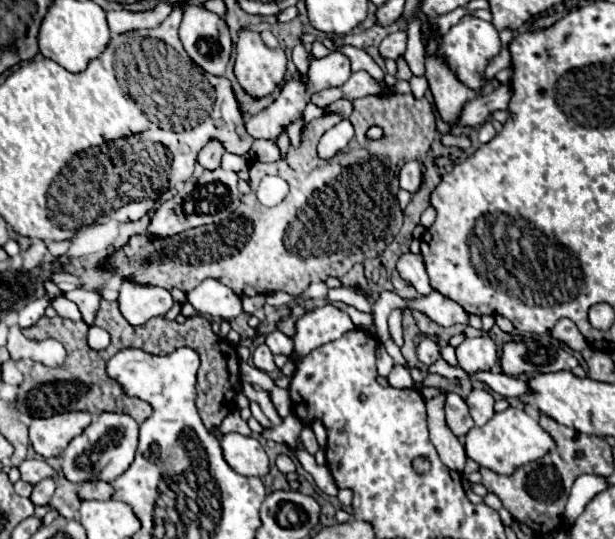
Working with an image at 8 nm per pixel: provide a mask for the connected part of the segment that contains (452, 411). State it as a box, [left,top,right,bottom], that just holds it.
[421,386,473,438]

